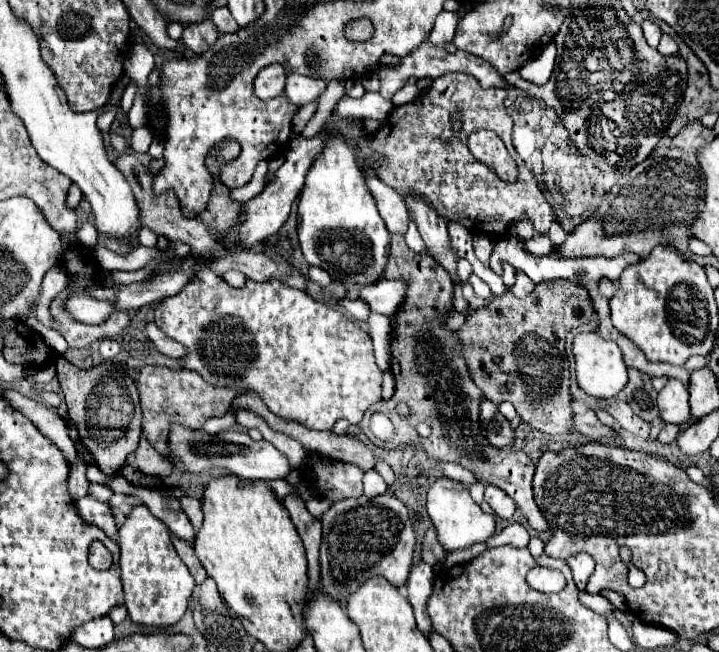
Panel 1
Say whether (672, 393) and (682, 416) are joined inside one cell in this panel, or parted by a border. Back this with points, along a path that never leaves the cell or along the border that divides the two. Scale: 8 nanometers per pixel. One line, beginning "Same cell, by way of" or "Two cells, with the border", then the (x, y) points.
Same cell, by way of (678, 402)

